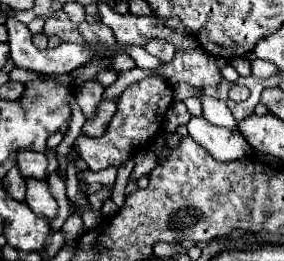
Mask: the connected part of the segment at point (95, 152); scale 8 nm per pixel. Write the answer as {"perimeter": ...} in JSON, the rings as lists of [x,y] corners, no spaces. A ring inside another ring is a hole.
{"perimeter":[[[147,77],[143,81],[137,81],[129,85],[117,99],[117,111],[113,115],[113,121],[109,123],[109,129],[103,137],[87,137],[79,135],[75,139],[77,155],[87,163],[91,171],[101,171],[113,165],[123,165],[127,159],[133,157],[135,151],[143,149],[153,137],[159,135],[161,125],[165,121],[165,113],[174,102],[172,89],[167,81],[163,85],[161,77]]]}

